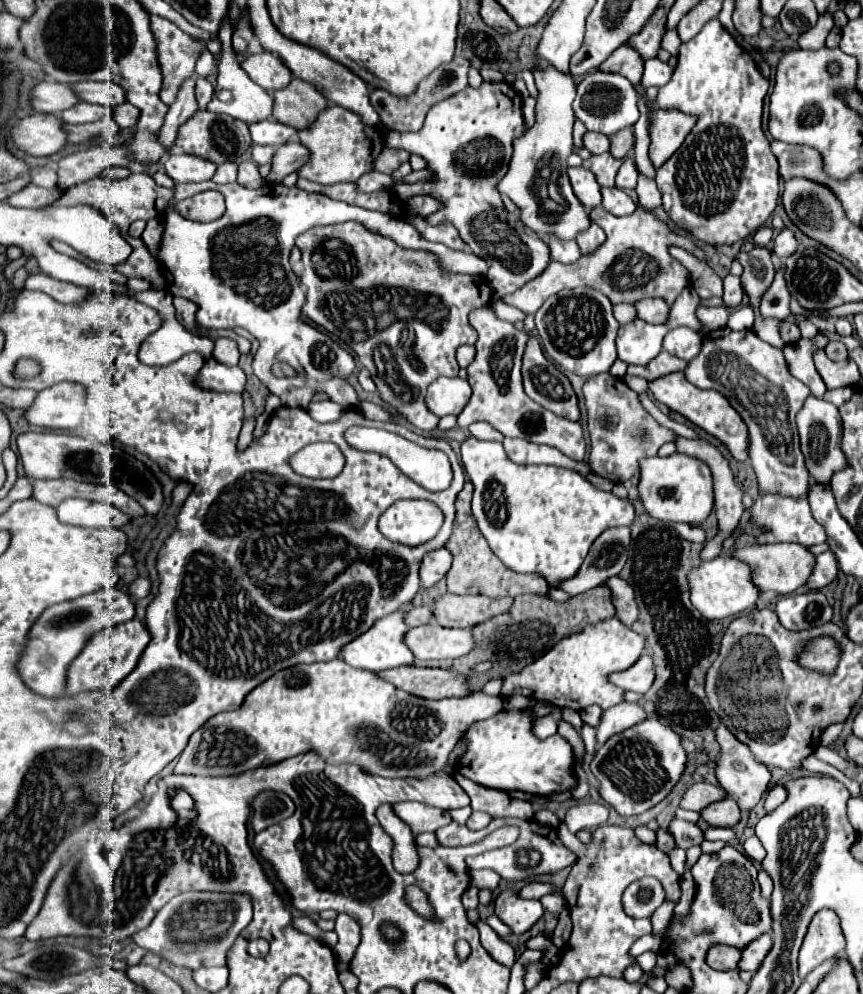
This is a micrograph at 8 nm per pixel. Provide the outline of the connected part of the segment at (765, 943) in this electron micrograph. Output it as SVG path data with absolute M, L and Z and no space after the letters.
M771 933L761 935L753 943L749 943L749 947L743 949L743 953L741 953L743 957L741 957L739 969L755 973L759 969L759 963L763 963L763 959L767 957L767 951L771 951Z

